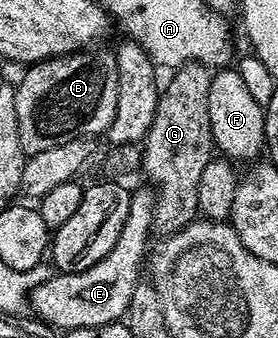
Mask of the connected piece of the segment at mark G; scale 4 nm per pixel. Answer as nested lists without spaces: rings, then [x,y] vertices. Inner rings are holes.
[[[189,61],[169,74],[170,82],[158,94],[156,115],[140,149],[140,169],[146,172],[154,194],[154,229],[162,235],[183,229],[199,216],[201,171],[216,149],[208,119],[211,76],[212,69],[198,61]]]

